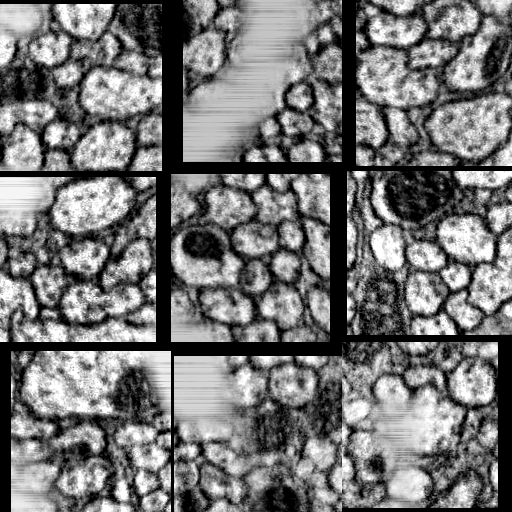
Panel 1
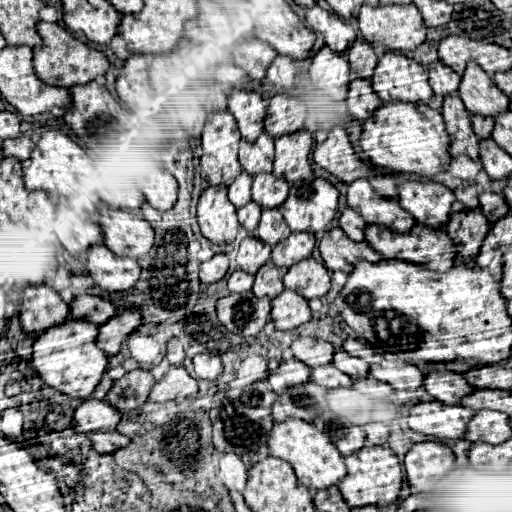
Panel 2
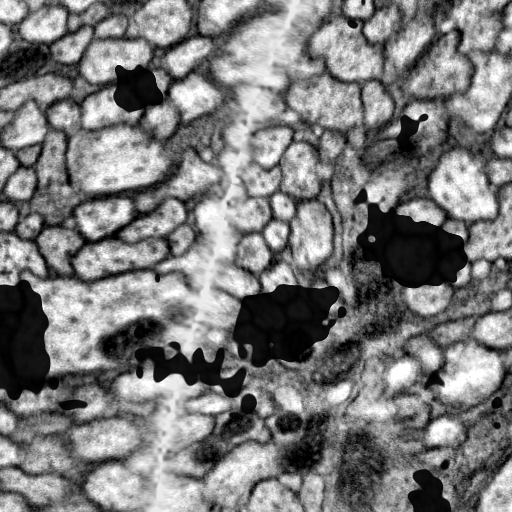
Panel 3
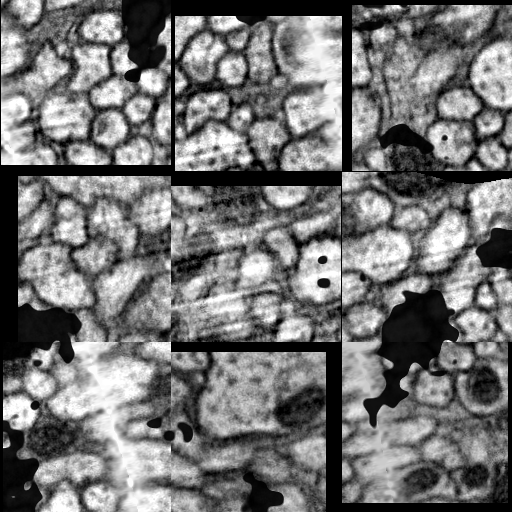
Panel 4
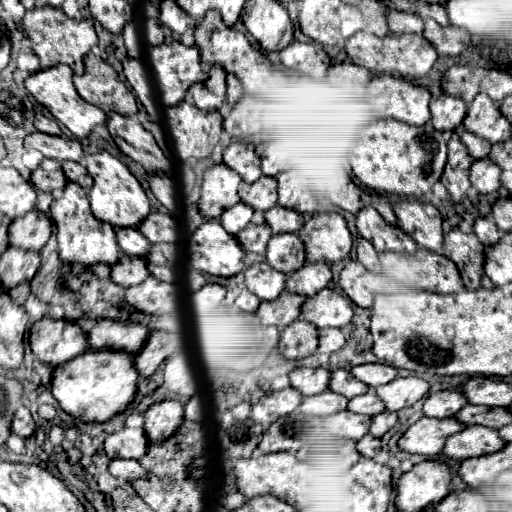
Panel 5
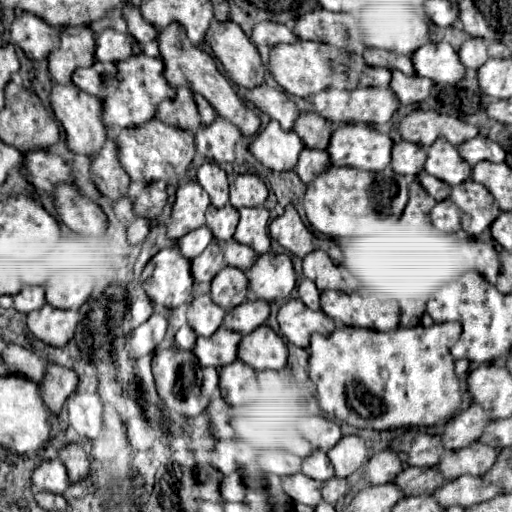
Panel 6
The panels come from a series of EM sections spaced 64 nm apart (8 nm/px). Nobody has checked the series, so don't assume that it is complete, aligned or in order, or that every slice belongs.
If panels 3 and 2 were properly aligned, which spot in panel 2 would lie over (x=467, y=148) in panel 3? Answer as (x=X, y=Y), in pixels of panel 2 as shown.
(x=47, y=127)

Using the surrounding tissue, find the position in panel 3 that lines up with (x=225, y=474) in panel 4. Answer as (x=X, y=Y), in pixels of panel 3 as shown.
(x=42, y=418)

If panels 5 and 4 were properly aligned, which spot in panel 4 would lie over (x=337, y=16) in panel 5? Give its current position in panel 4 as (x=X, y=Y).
(x=377, y=254)

